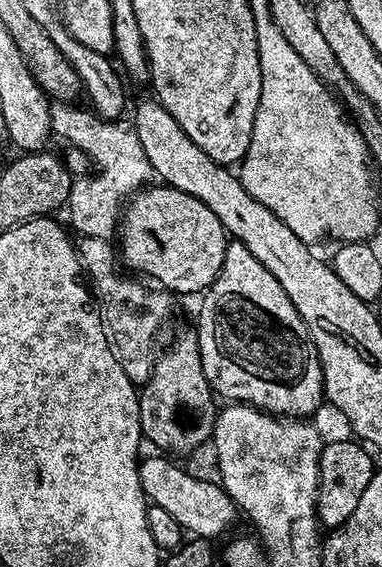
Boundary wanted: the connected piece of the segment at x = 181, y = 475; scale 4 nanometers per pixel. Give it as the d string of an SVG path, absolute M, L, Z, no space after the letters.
M165 456L157 457L161 458L142 457L137 468L146 499L152 505L163 508L163 512L167 512L167 516L171 516L171 520L178 522L182 531L194 539L214 540L223 537L236 524L239 511L231 496L221 487L220 481L208 482L205 478L196 478L183 467L176 466L173 463L176 461Z

